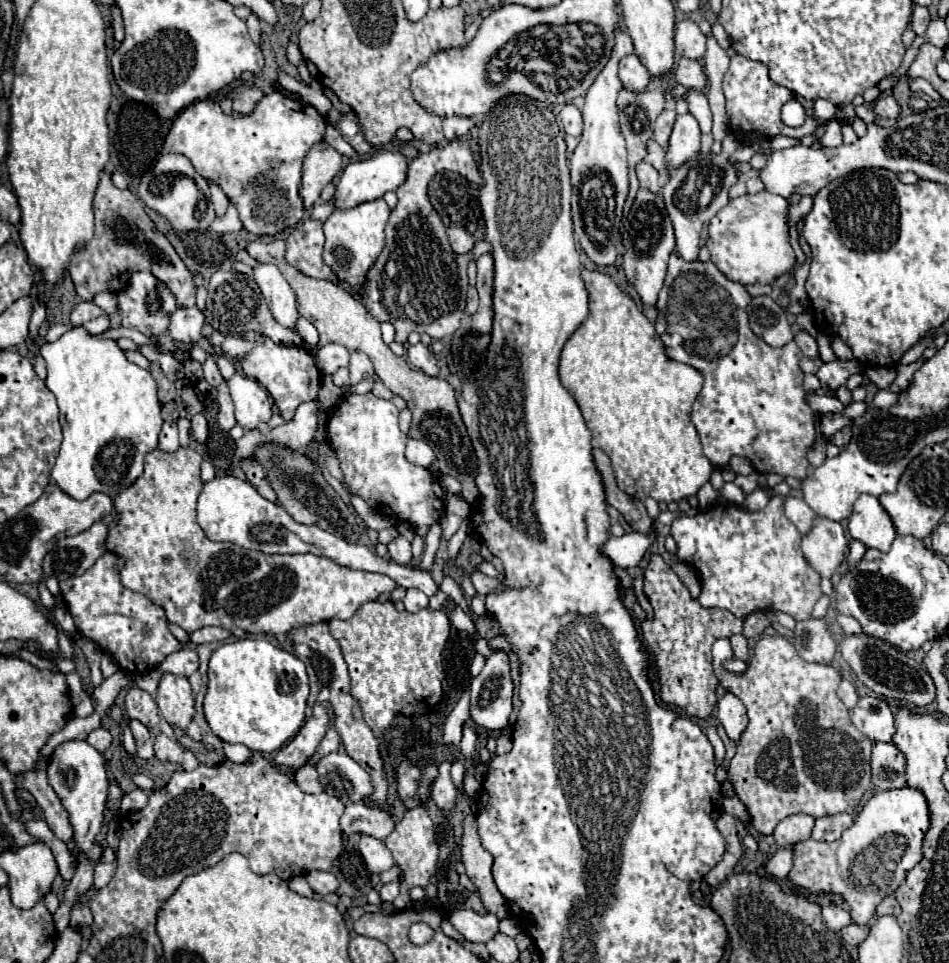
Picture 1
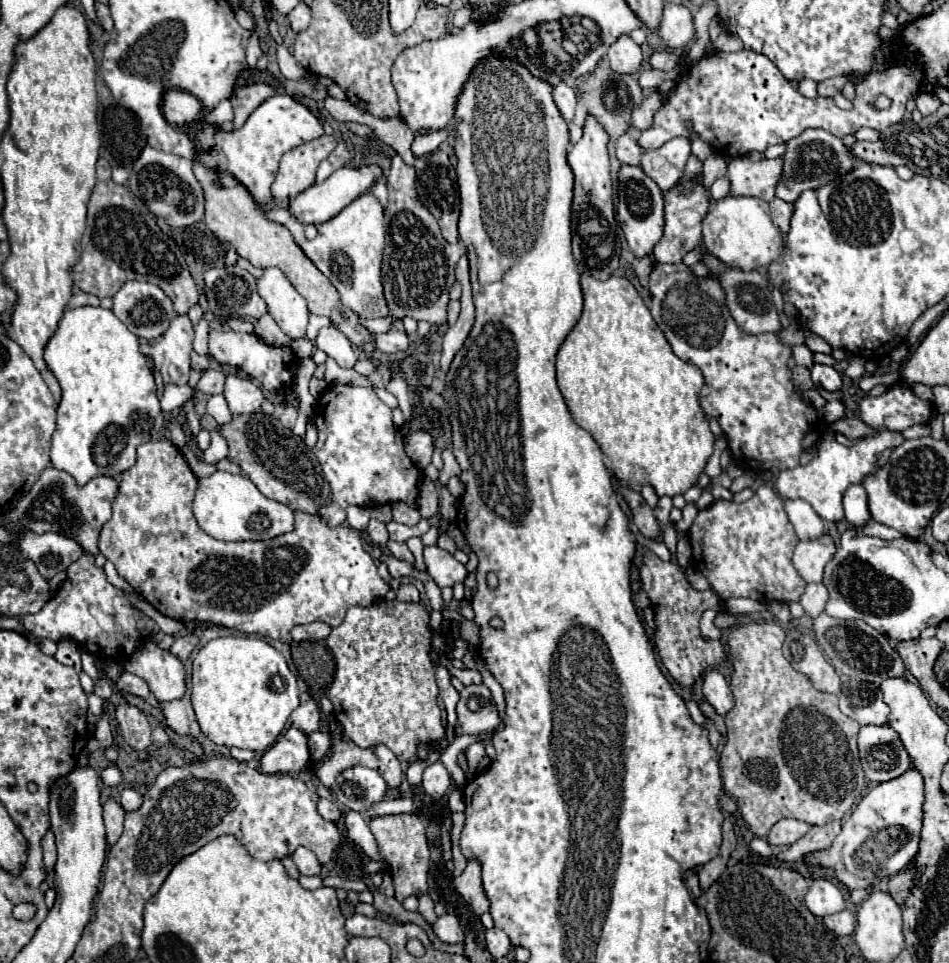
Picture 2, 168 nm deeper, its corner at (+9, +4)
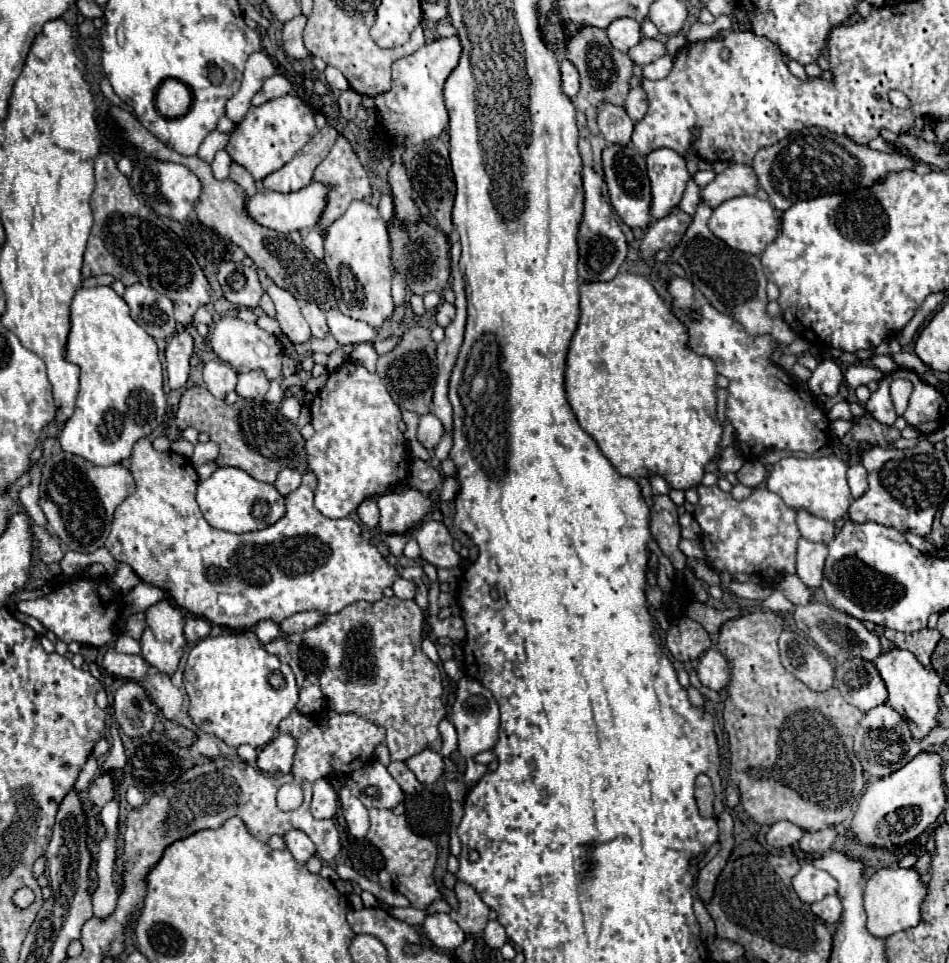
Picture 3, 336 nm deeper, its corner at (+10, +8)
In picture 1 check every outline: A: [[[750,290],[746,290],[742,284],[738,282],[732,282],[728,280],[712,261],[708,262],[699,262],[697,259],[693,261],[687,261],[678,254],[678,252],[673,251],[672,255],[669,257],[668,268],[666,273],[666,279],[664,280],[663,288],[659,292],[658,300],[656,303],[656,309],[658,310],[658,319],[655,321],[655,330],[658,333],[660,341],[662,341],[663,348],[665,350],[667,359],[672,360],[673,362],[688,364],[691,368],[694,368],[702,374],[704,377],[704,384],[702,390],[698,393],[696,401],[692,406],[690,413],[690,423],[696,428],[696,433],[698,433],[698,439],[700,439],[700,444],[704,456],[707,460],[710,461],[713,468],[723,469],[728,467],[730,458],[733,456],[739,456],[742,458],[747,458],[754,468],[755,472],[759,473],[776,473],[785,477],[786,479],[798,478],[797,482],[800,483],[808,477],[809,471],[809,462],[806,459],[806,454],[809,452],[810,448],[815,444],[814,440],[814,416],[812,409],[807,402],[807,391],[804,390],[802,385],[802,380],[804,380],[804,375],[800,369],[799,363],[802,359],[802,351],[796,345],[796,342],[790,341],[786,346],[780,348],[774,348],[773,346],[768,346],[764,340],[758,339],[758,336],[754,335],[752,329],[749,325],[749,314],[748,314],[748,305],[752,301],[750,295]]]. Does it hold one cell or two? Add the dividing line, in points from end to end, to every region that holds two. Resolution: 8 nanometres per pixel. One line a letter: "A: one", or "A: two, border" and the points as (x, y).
A: one

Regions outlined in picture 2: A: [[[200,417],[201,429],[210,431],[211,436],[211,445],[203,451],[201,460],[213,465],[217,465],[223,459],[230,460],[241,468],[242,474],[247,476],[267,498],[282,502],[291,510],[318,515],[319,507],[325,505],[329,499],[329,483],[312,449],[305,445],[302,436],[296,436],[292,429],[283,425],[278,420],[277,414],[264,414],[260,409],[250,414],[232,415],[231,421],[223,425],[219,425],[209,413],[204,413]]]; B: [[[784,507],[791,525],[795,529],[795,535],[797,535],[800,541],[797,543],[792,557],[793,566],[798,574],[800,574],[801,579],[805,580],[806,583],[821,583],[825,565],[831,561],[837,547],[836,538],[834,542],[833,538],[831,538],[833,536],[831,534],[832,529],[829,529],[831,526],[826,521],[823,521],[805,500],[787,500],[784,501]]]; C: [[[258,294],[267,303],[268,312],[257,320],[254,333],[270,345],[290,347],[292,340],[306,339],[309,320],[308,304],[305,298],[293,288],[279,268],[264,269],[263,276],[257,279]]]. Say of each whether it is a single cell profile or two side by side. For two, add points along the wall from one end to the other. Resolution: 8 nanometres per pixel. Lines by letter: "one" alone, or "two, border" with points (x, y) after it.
A: two, border (210, 431), (215, 430), (225, 440), (227, 447), (226, 458)
B: two, border (830, 533), (824, 533), (815, 539), (799, 540)
C: two, border (268, 310), (274, 321), (292, 339)

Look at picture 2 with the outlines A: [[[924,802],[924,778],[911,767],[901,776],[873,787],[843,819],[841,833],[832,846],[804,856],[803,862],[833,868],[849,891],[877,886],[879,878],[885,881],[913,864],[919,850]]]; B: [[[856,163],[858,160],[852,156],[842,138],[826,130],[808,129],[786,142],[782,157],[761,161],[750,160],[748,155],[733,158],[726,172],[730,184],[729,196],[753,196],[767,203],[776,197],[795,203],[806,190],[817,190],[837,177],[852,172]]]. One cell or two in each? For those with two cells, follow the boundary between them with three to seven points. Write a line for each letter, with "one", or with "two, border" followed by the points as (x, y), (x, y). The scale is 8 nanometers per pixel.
A: one
B: two, border (782, 157), (781, 171), (774, 190), (775, 196)

